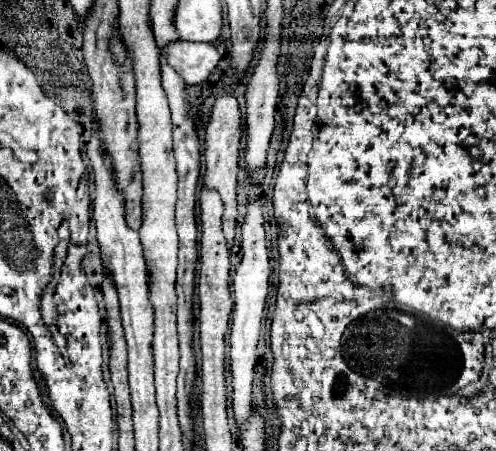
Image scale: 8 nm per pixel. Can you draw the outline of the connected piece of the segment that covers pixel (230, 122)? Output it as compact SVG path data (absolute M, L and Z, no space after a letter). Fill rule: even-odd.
M224 94L216 100L214 112L210 116L210 122L206 126L206 174L204 174L204 186L208 190L216 190L224 202L224 214L222 214L222 230L228 248L232 248L234 234L236 234L236 218L238 218L238 204L236 204L236 184L238 184L238 160L240 160L240 140L242 140L242 120L240 120L240 106L234 94Z

